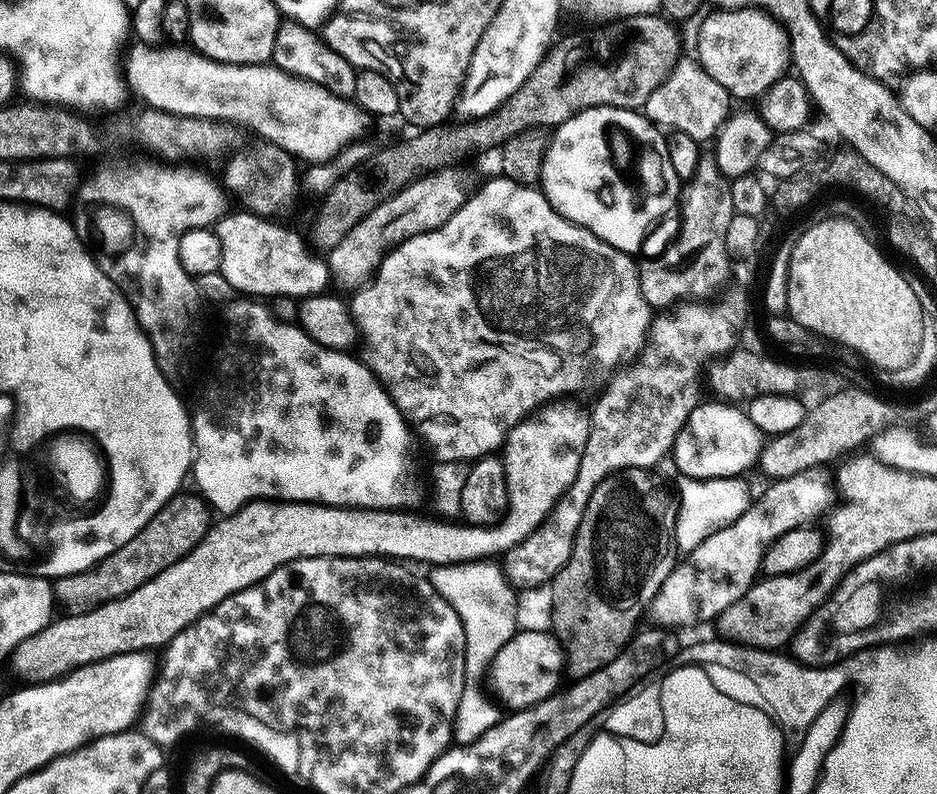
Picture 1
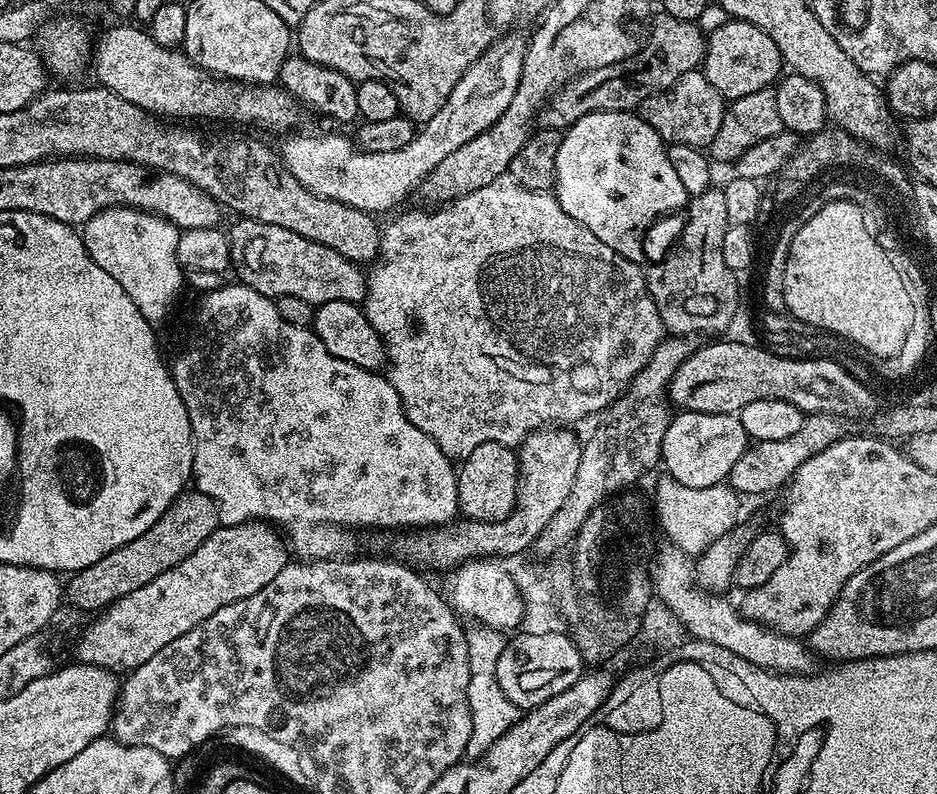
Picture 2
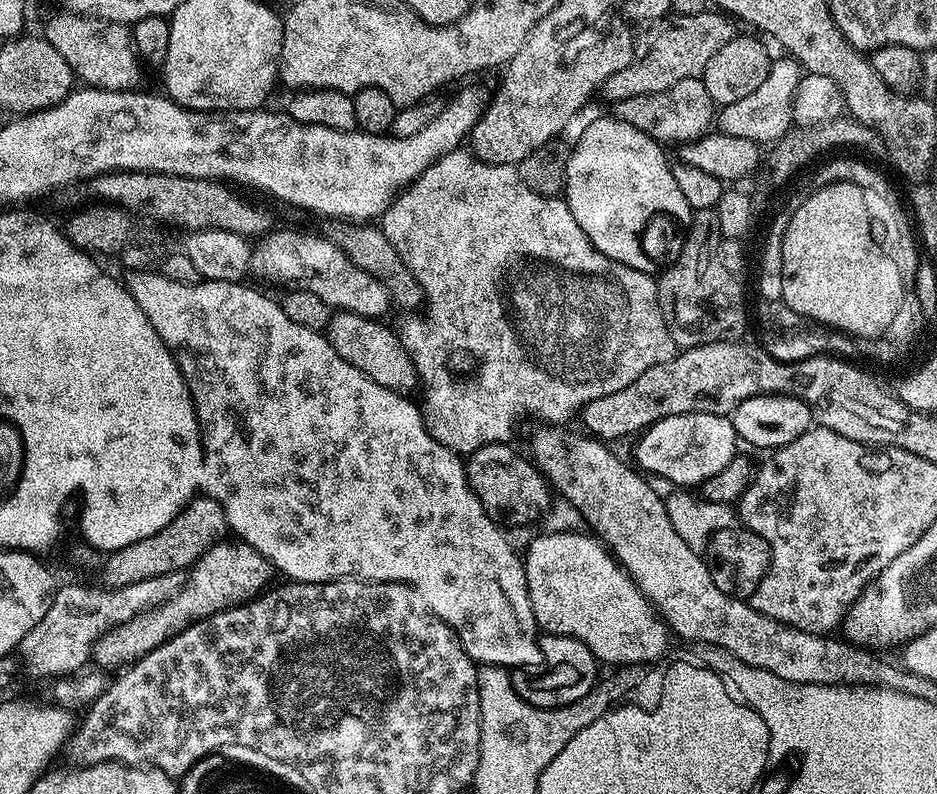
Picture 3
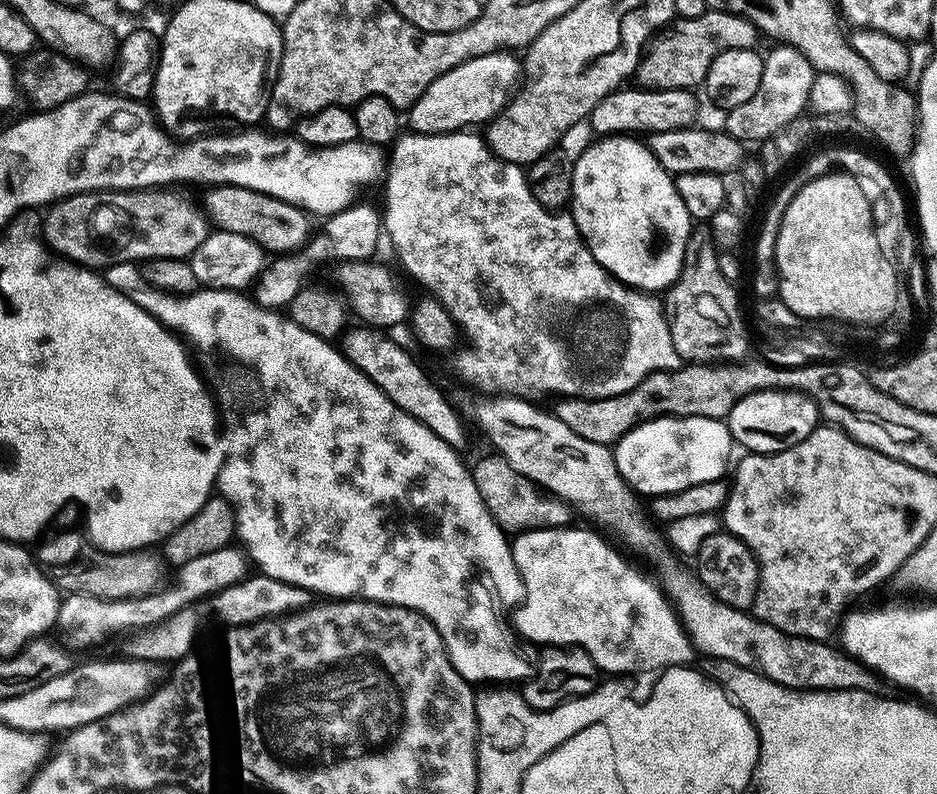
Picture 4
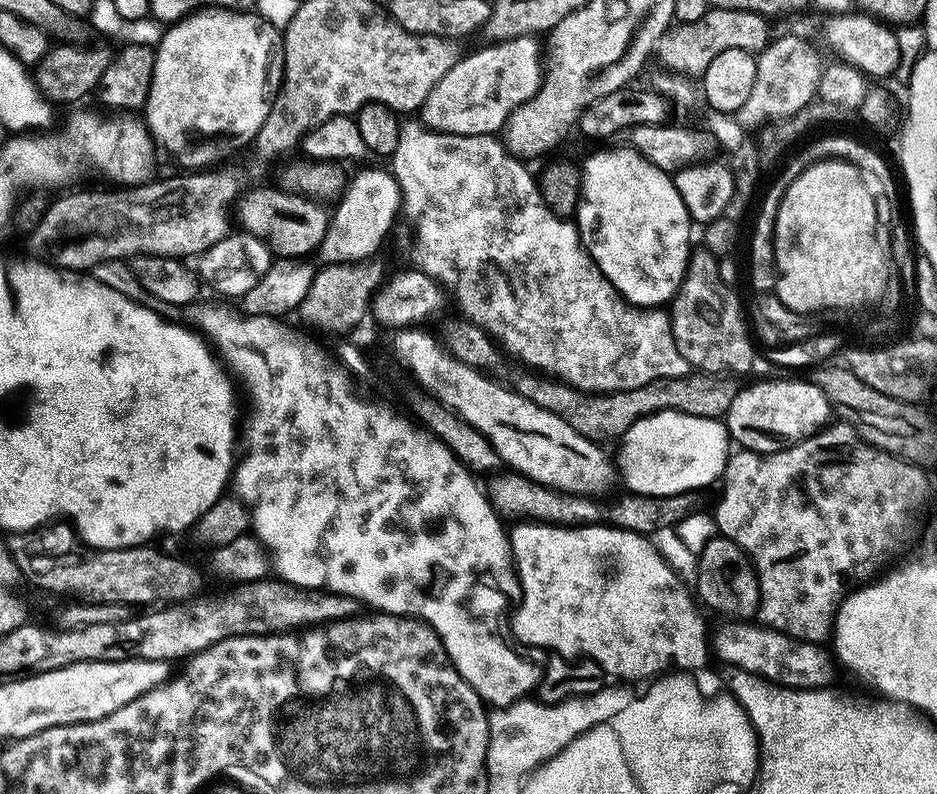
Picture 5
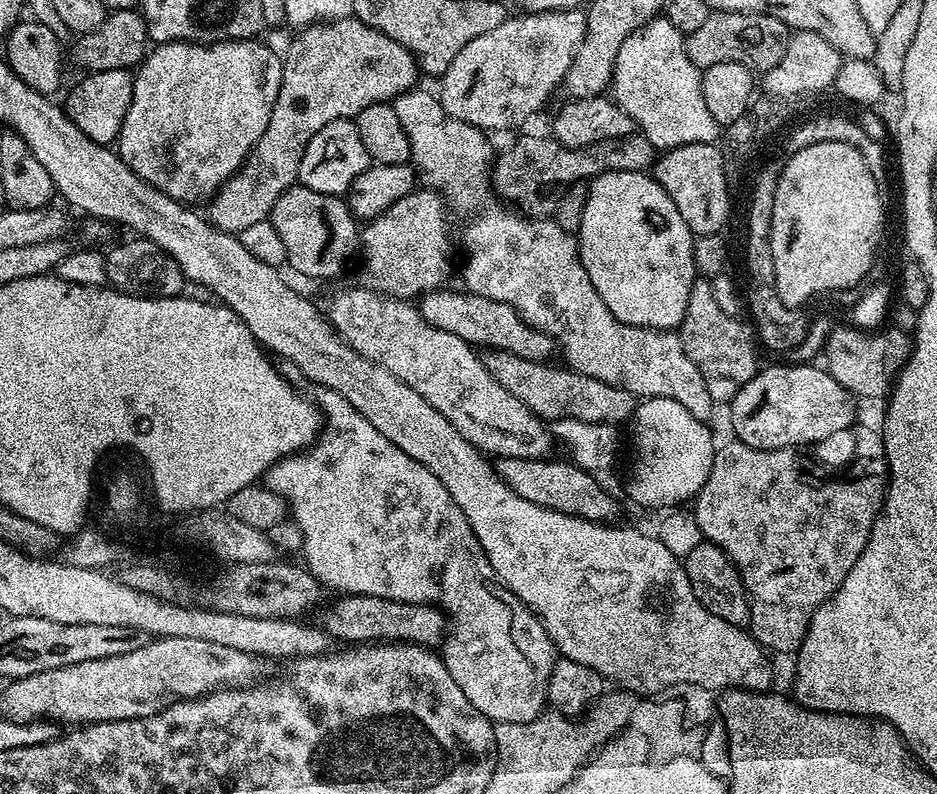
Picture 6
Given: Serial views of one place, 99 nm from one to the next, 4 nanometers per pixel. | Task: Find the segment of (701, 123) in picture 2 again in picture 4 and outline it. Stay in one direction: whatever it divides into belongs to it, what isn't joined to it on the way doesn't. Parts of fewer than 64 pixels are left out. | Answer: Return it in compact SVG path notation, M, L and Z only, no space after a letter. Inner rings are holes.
M628 87L615 89L606 98L602 98L591 112L588 124L597 131L597 135L665 133L666 130L693 127L697 123L698 102L693 91L684 88Z

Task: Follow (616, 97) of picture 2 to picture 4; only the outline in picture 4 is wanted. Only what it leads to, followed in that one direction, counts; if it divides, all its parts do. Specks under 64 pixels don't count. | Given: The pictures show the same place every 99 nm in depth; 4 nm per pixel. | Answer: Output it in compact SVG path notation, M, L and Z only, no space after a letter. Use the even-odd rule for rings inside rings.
M709 10L698 18L676 18L653 35L636 67L634 80L641 89L684 88L696 90L703 85L710 70L710 62L726 50L756 48L758 29L745 18L733 12Z

